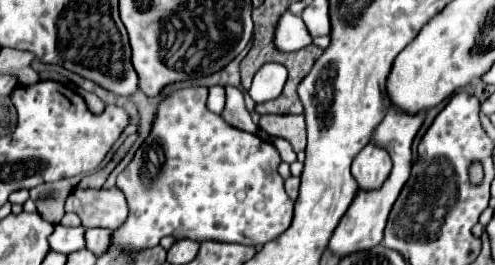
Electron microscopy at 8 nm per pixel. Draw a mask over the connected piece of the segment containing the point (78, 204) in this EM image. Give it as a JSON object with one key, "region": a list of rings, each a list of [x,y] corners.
{"region":[[[119,188],[109,190],[73,190],[65,204],[65,212],[75,212],[85,228],[119,228],[129,208]]]}

